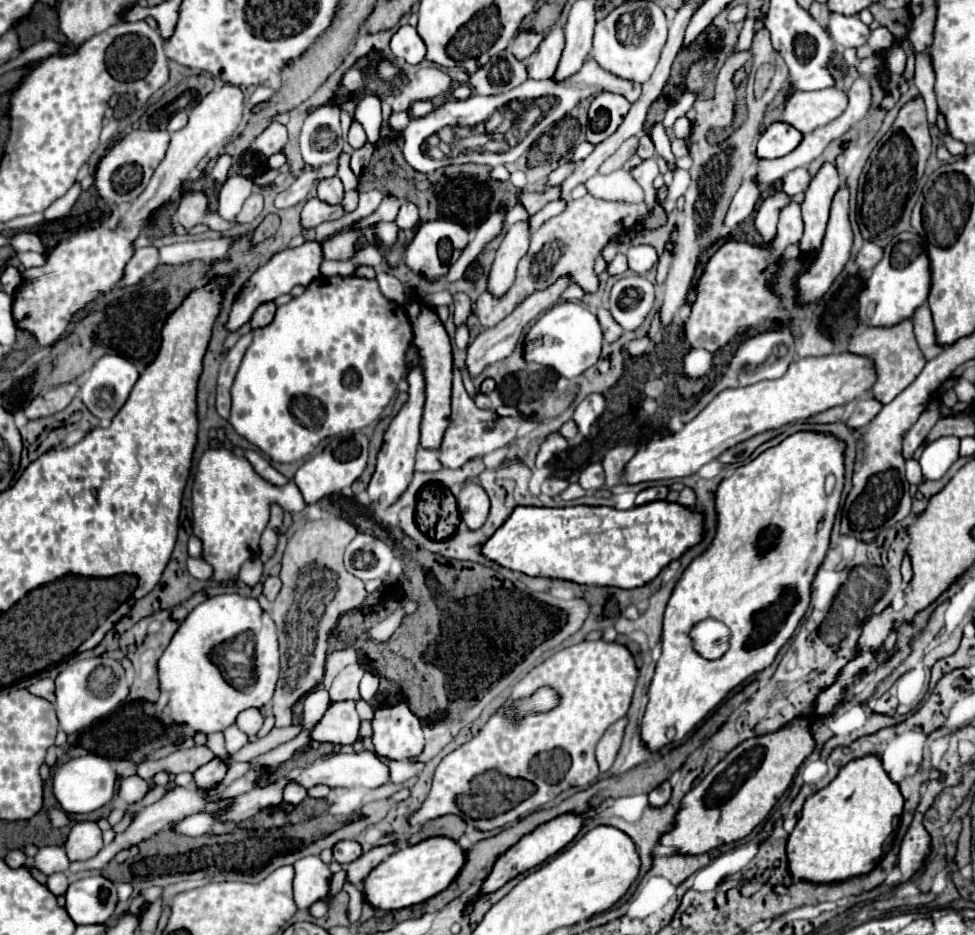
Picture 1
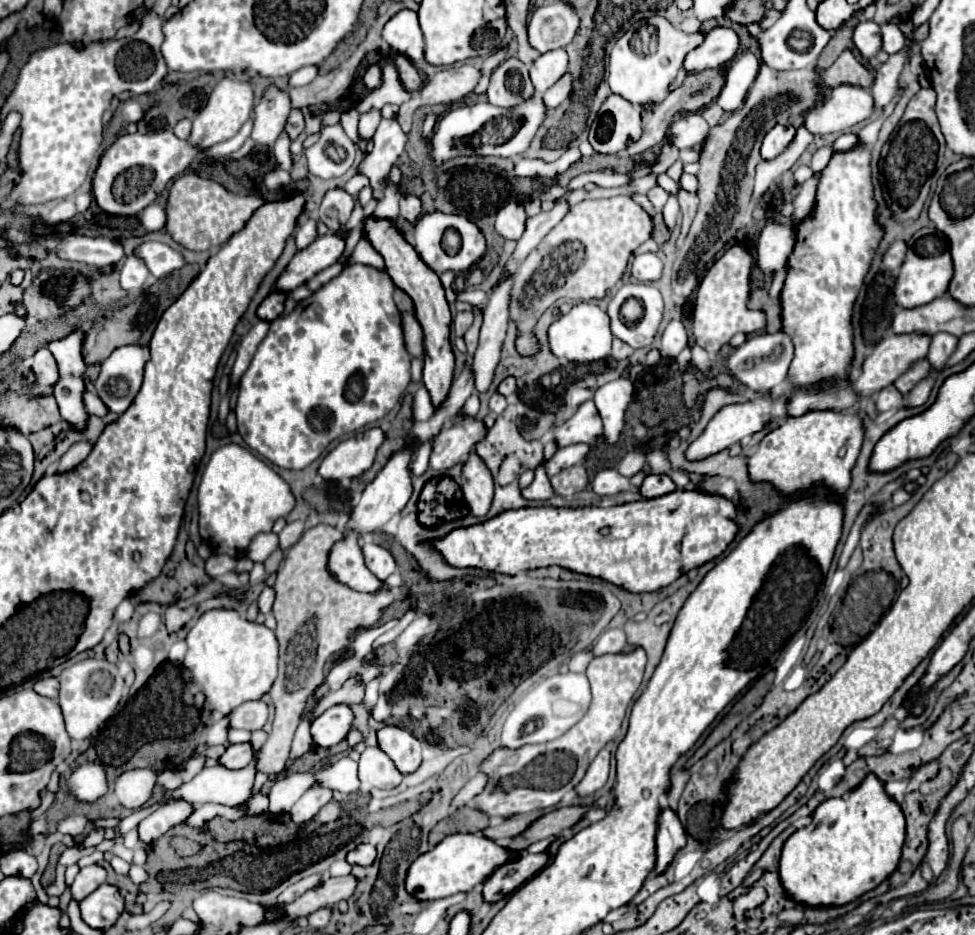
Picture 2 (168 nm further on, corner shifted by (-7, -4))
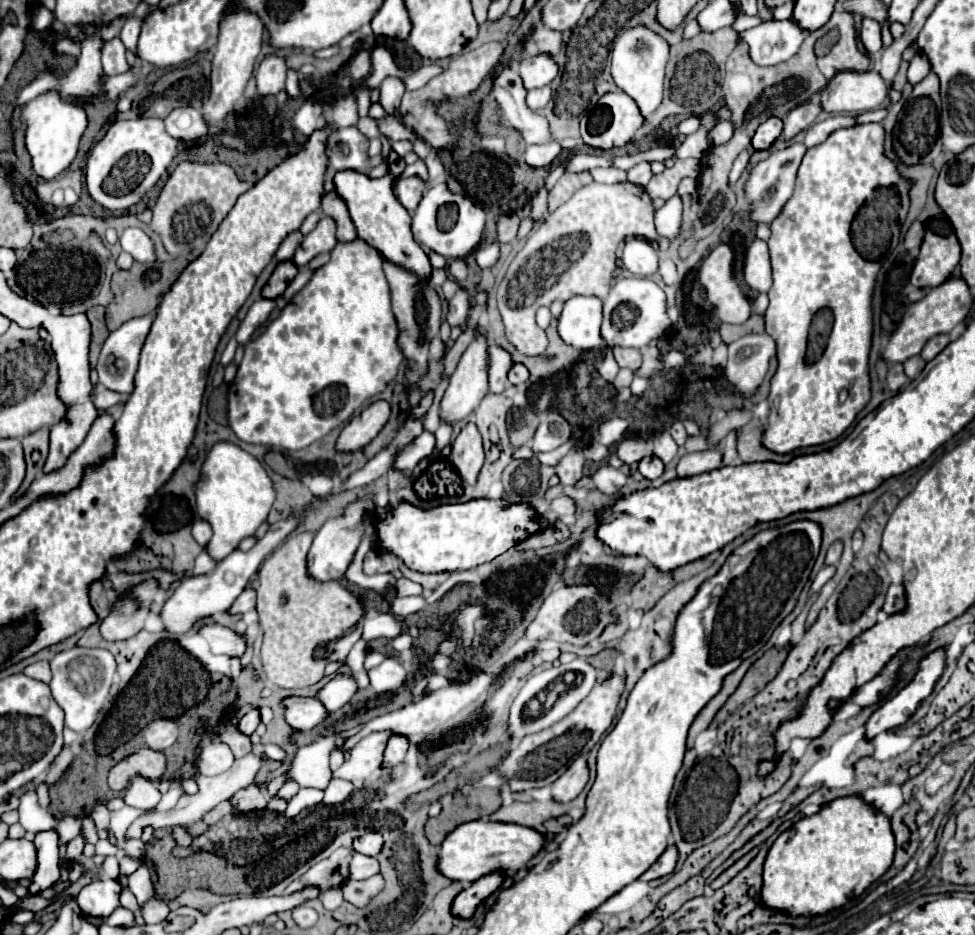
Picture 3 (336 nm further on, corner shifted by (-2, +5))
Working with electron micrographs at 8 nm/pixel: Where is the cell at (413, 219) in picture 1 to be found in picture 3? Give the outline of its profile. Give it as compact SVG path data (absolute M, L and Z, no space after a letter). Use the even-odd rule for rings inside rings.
M411 176L411 178L397 182L395 196L407 210L415 210L423 192L425 192L425 188L427 188L427 184L419 176Z

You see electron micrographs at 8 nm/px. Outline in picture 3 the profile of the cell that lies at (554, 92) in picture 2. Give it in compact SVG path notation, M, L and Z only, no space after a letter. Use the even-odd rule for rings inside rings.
M545 86L545 88L537 88L537 90L529 90L527 96L525 96L525 102L531 110L539 110L543 106L547 106L547 102L551 100L551 88Z

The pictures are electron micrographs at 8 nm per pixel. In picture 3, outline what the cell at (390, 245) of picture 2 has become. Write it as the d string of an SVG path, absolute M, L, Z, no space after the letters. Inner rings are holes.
M391 152L389 164L391 164L391 170L383 178L369 178L367 174L359 174L355 170L337 172L333 178L335 192L347 204L349 216L351 216L351 220L357 228L357 236L361 240L365 240L369 246L377 248L387 260L393 260L395 264L401 264L403 268L417 272L417 276L421 276L421 278L429 278L429 274L431 274L429 258L411 234L411 216L407 214L407 210L399 204L399 200L393 194L393 178L403 172L405 160L399 154Z

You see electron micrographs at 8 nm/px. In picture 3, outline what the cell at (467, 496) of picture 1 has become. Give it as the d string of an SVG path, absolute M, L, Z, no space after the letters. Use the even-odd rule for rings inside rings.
M467 422L451 444L449 461L467 484L475 484L483 466L483 444L481 434L473 422Z

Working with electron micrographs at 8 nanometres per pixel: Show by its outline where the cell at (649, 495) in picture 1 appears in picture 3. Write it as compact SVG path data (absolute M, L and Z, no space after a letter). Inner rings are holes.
M645 456L645 458L641 458L641 462L639 462L639 472L641 472L647 480L657 480L657 478L663 474L663 468L665 468L665 464L663 464L661 458L657 458L657 456Z

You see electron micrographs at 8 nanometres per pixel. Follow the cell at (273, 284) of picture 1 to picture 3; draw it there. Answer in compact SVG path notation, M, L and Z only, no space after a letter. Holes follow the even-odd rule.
M329 216L321 218L319 224L317 224L317 228L303 238L301 246L297 248L297 252L293 256L293 262L297 266L305 266L317 254L331 252L333 246L337 244L337 240L335 240L335 228L337 226L335 226L333 218L329 218Z

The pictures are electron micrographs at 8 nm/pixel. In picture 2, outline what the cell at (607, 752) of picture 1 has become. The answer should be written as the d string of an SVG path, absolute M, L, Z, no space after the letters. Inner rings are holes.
M600 751L596 755L596 759L592 761L592 765L586 771L586 777L580 781L580 785L576 787L580 795L590 795L594 791L598 791L606 781L608 781L608 773L610 773L610 751Z

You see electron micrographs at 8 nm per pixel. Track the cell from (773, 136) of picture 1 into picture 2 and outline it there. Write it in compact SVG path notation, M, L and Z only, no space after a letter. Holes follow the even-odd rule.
M776 125L772 127L762 143L762 159L770 161L774 157L778 157L782 151L786 151L786 147L792 143L792 139L796 137L796 129L792 125Z

